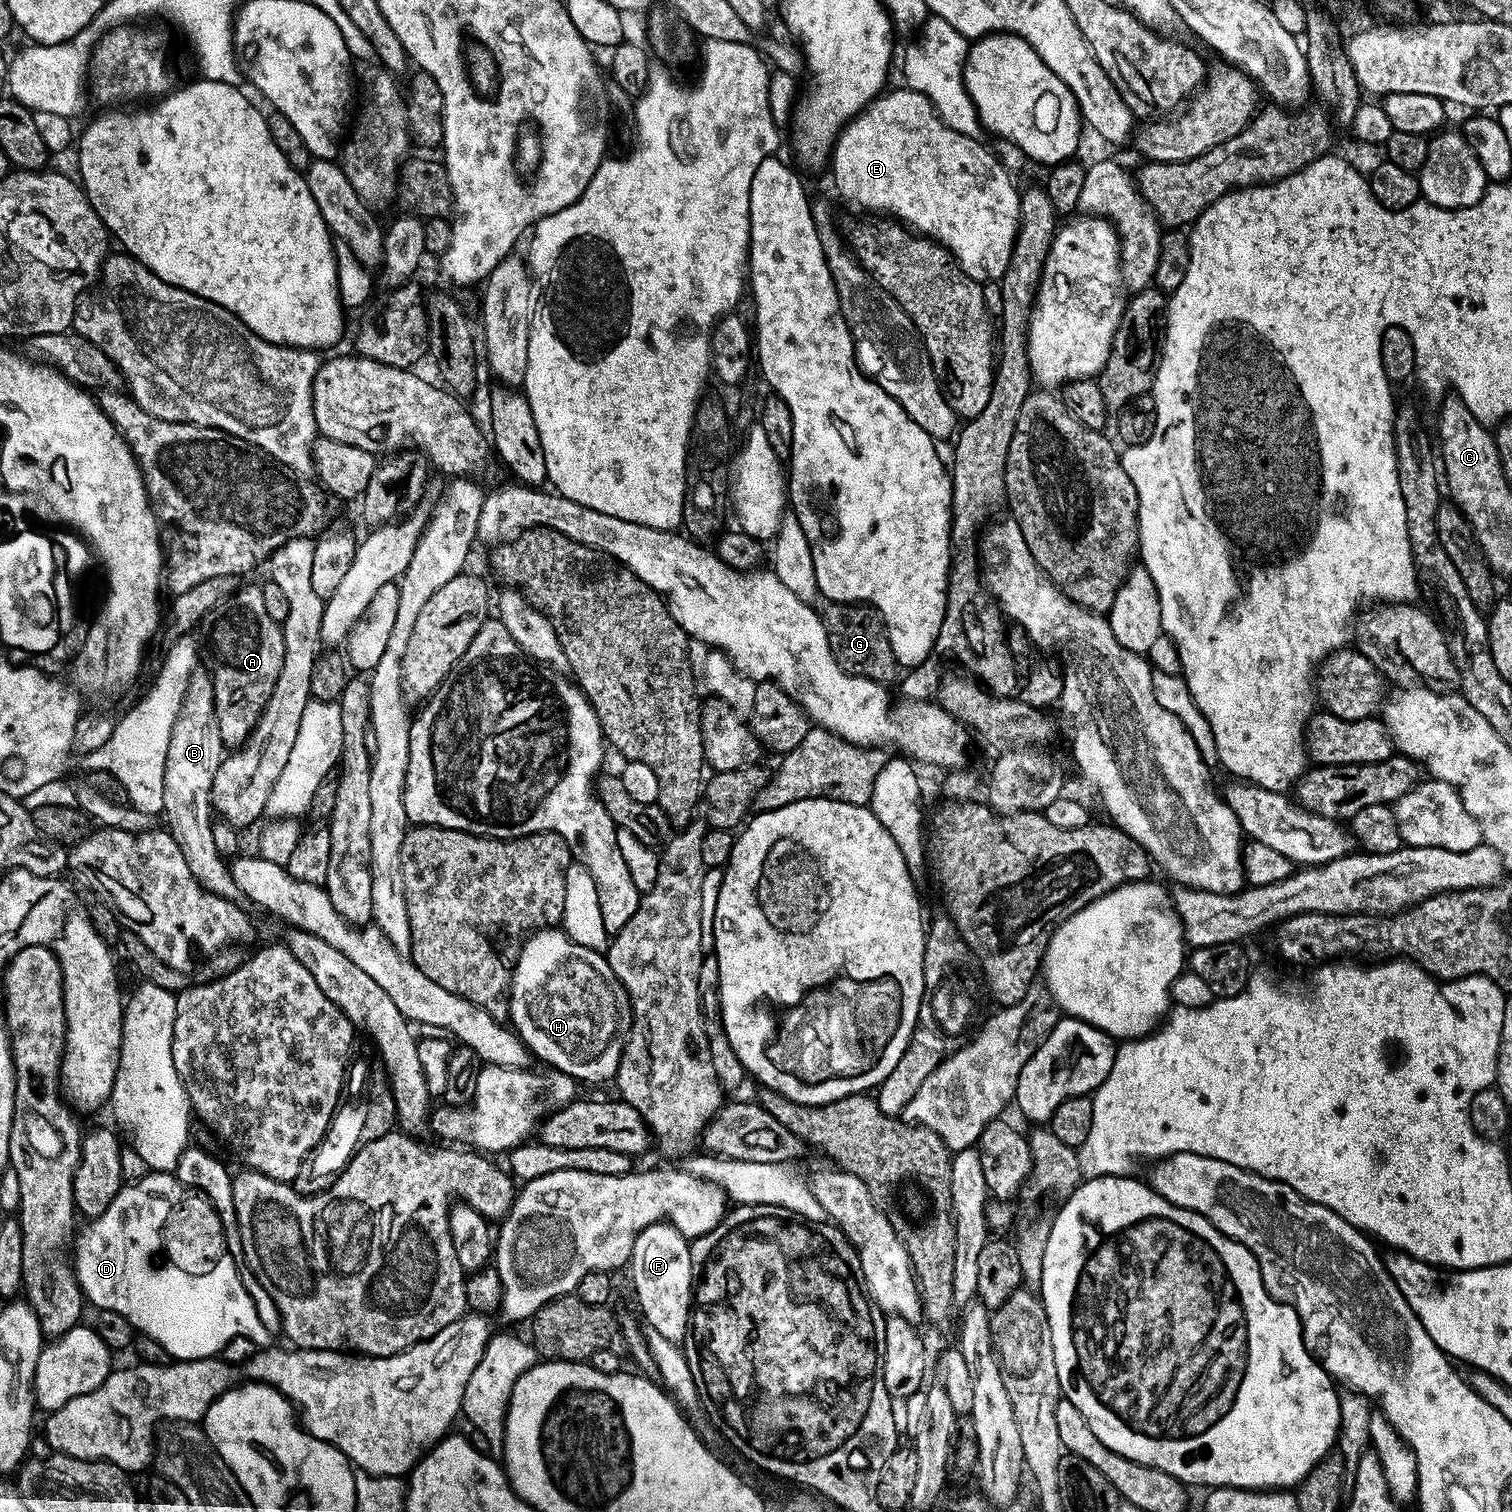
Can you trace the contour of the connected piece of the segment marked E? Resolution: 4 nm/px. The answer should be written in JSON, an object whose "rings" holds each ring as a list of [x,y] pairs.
{"rings":[[[900,86],[897,92],[885,91],[876,97],[863,112],[857,114],[855,118],[849,120],[840,132],[840,136],[832,145],[832,155],[830,157],[830,169],[832,168],[832,180],[836,183],[836,188],[840,191],[840,196],[844,200],[849,200],[852,204],[857,204],[860,208],[865,208],[868,214],[891,214],[901,224],[915,230],[921,236],[927,236],[929,240],[934,240],[938,244],[944,245],[952,253],[960,269],[965,272],[971,280],[981,282],[996,282],[1003,276],[1004,271],[1010,266],[1010,258],[1014,250],[1016,235],[1020,229],[1020,192],[1012,185],[1012,180],[1008,177],[1008,172],[996,161],[996,156],[988,148],[983,148],[971,135],[964,135],[958,130],[952,130],[940,120],[934,105],[923,94],[914,92],[907,86]]]}

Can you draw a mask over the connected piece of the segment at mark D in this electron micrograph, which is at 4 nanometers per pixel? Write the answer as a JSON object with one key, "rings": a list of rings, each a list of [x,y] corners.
{"rings":[[[149,1171],[148,1175],[140,1180],[134,1180],[121,1186],[114,1202],[110,1202],[110,1206],[106,1206],[106,1210],[102,1210],[102,1214],[91,1217],[85,1223],[88,1225],[84,1229],[81,1227],[75,1233],[74,1267],[76,1269],[76,1281],[80,1283],[80,1289],[84,1291],[85,1301],[91,1307],[93,1304],[93,1309],[109,1308],[118,1314],[122,1314],[122,1318],[130,1321],[137,1333],[154,1338],[154,1342],[162,1342],[162,1346],[173,1361],[206,1360],[219,1357],[223,1353],[226,1342],[230,1342],[230,1338],[238,1338],[239,1336],[244,1336],[257,1349],[263,1350],[269,1347],[273,1343],[274,1334],[270,1330],[266,1330],[266,1326],[262,1326],[262,1321],[254,1310],[254,1302],[250,1302],[250,1294],[246,1290],[246,1286],[242,1286],[240,1281],[241,1269],[238,1267],[238,1261],[227,1252],[225,1246],[221,1219],[218,1218],[215,1210],[207,1201],[185,1202],[184,1192],[186,1193],[185,1185],[177,1180],[173,1173]]]}

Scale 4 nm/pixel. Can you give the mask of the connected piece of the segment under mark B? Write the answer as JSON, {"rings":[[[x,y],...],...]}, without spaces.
{"rings":[[[197,666],[190,674],[187,683],[186,696],[183,698],[182,707],[174,720],[173,729],[170,730],[170,741],[166,750],[166,763],[163,771],[163,817],[166,818],[165,827],[179,844],[186,866],[191,874],[206,892],[218,894],[233,904],[245,905],[247,900],[238,884],[234,881],[233,874],[227,861],[216,849],[212,826],[214,812],[211,807],[213,780],[218,772],[218,767],[226,755],[226,746],[219,733],[218,718],[214,710],[214,690],[211,671],[204,666]]]}

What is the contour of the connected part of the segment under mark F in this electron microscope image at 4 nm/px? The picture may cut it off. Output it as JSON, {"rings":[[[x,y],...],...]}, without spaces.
{"rings":[[[667,1221],[651,1224],[635,1238],[630,1261],[632,1288],[636,1291],[636,1304],[647,1322],[662,1337],[679,1345],[688,1335],[694,1287],[691,1276],[691,1258],[694,1255],[690,1242]]]}

